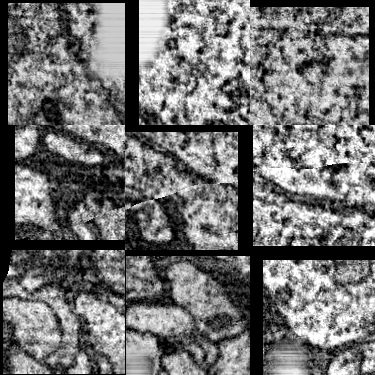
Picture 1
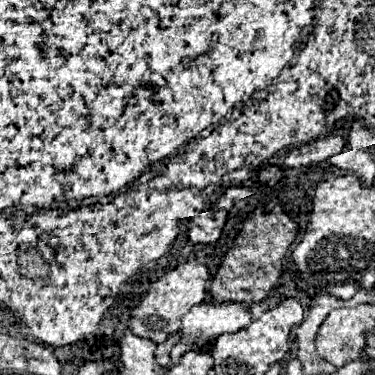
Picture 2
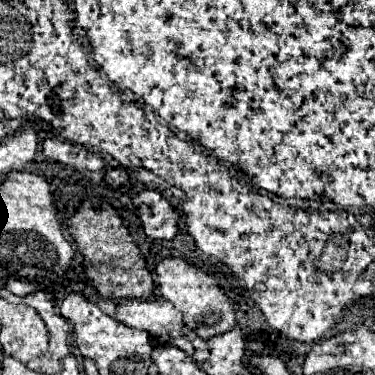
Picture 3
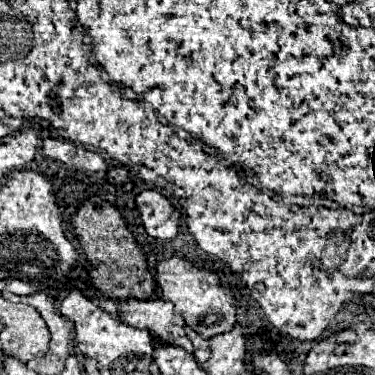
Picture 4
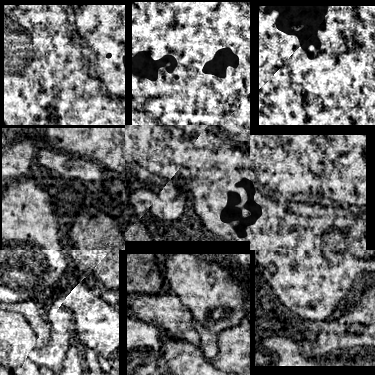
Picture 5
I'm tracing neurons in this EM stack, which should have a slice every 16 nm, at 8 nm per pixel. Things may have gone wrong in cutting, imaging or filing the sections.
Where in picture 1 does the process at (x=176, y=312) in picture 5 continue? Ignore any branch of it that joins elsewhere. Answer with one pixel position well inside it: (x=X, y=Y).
(x=173, y=326)

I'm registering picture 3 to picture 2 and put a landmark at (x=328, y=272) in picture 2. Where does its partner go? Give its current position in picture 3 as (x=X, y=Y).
(x=35, y=268)

